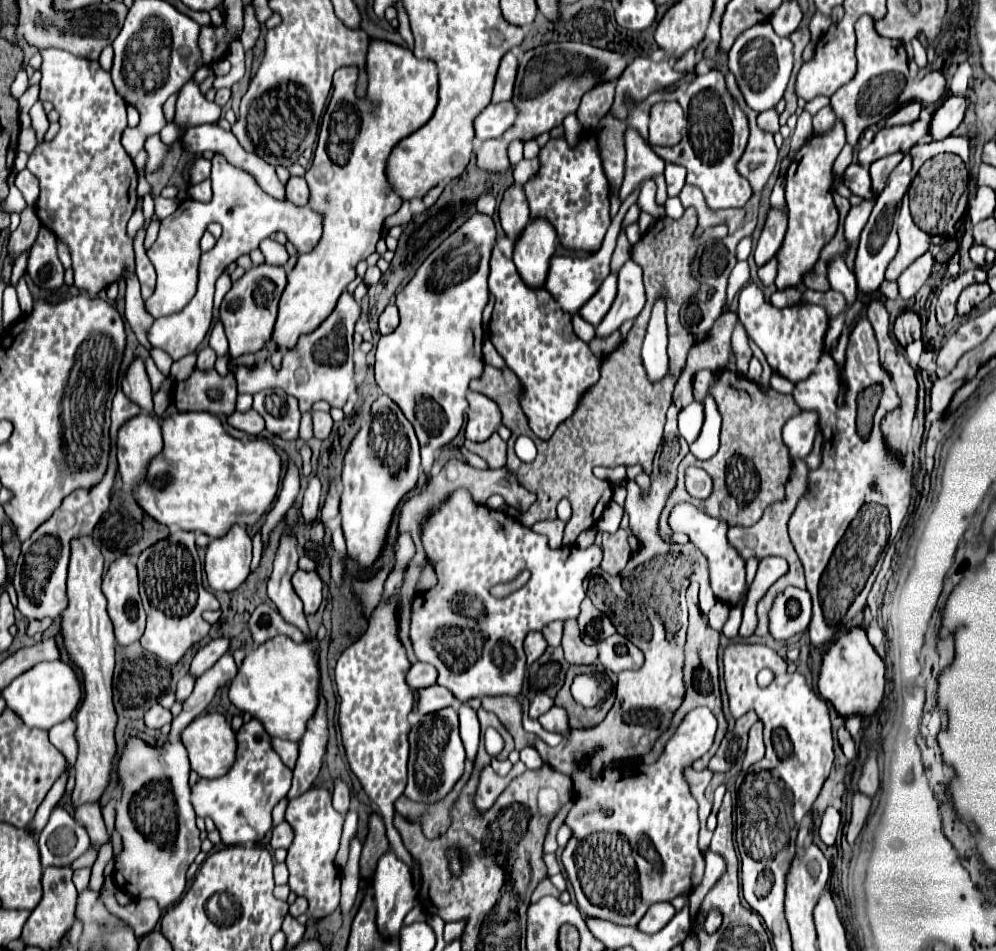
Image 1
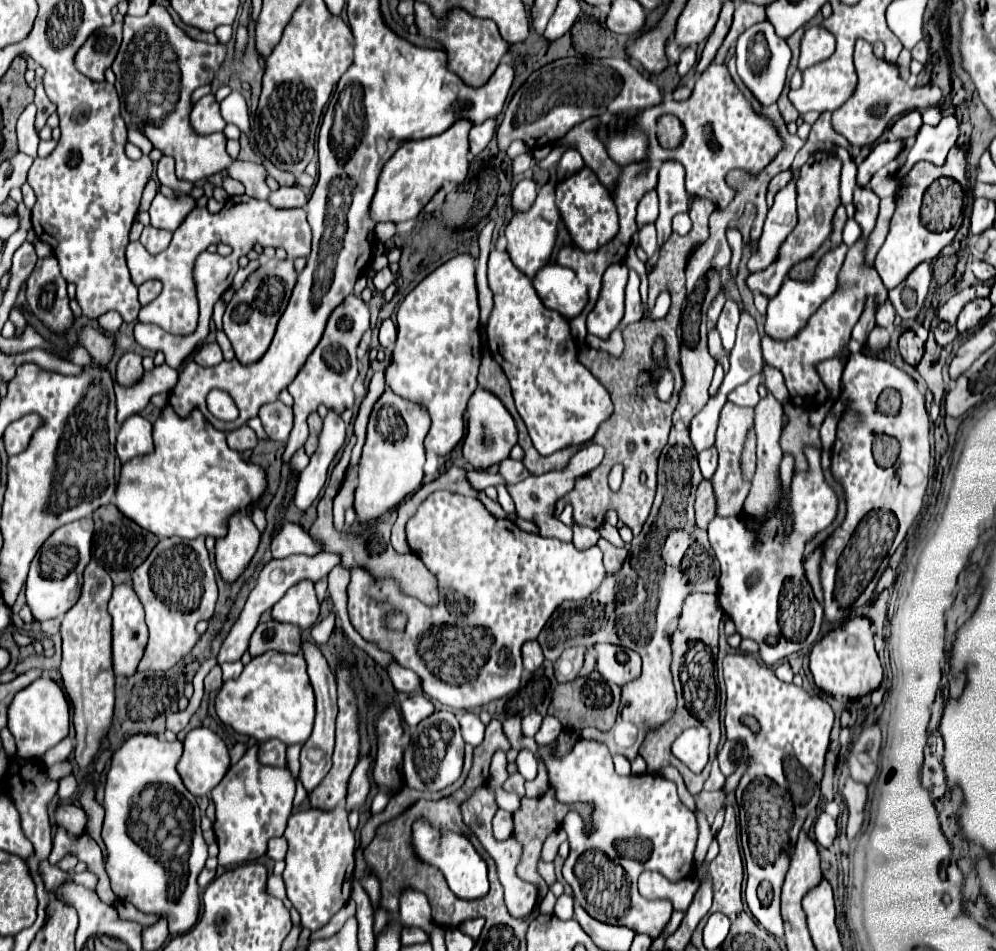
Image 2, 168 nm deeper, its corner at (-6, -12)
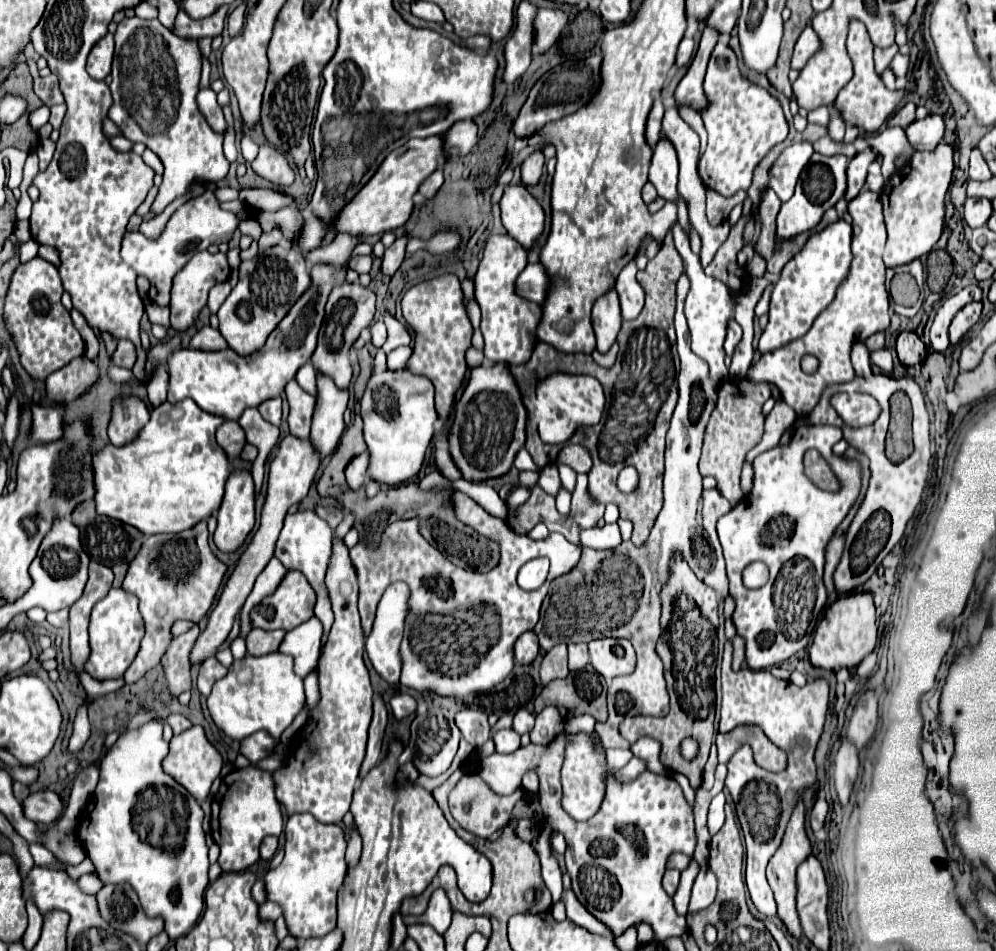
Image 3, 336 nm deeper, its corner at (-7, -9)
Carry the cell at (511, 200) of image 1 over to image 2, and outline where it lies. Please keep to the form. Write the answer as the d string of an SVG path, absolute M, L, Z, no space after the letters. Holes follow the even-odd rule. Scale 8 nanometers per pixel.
M533 177L521 179L513 189L513 209L515 211L527 211L529 203L533 203L537 197L537 183Z

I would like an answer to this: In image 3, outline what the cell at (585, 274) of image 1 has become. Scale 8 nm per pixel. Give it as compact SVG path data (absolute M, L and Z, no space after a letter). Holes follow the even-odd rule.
M536 262L536 264L528 264L524 268L524 272L518 276L516 288L518 288L518 294L524 296L526 300L544 304L546 296L548 296L550 282L552 282L552 278L548 276L546 268L540 262Z

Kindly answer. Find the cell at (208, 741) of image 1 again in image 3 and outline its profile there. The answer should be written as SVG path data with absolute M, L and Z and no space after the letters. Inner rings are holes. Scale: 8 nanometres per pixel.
M192 726L188 730L184 730L178 736L172 736L170 740L170 754L164 760L164 772L168 772L170 776L174 776L178 780L178 784L182 784L198 802L206 800L212 782L220 776L220 770L224 766L224 760L220 756L220 752L208 742L204 728L202 726Z

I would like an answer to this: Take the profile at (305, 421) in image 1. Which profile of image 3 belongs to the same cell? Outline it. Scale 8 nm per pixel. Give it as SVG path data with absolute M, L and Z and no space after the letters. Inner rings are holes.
M286 436L280 446L278 446L278 452L270 464L270 476L268 476L268 496L266 496L266 502L264 502L264 508L262 508L262 518L260 518L260 528L258 532L254 534L252 542L248 544L248 548L244 550L238 566L234 568L232 576L228 578L226 582L226 588L218 600L218 606L210 612L208 616L208 624L206 624L206 630L198 636L196 644L194 644L194 650L190 654L190 660L192 664L194 662L202 662L206 658L210 658L216 648L226 640L228 632L232 630L234 626L234 620L236 620L236 614L240 612L240 608L244 606L252 586L254 586L254 580L256 576L264 570L264 566L270 562L272 554L274 554L274 544L278 540L278 534L284 526L284 516L288 512L288 508L294 504L294 502L300 502L306 494L308 494L308 488L316 476L316 470L318 470L318 454L314 452L310 440L298 440L294 436Z

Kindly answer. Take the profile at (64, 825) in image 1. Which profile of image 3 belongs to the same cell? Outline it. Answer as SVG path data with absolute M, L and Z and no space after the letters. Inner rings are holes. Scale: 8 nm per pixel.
M90 872L90 874L84 874L84 876L78 880L78 886L80 886L84 892L88 892L88 894L98 894L100 888L102 888L102 882L100 882L98 874Z

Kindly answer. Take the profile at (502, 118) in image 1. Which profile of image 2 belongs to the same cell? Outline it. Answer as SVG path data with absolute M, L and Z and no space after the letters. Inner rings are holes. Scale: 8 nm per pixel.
M489 119L481 125L473 125L469 131L469 153L479 155L493 139L493 131L495 131L495 119Z

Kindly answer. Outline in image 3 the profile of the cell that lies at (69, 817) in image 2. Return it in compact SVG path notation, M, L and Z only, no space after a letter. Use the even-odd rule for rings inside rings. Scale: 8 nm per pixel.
M50 790L30 794L22 802L22 806L24 806L24 816L36 824L54 824L54 822L58 822L60 814L64 810L60 796Z

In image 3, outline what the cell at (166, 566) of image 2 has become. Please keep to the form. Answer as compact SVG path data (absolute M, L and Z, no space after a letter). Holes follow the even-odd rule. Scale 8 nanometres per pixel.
M200 522L180 534L156 534L144 538L142 552L138 552L138 556L130 562L122 584L126 592L138 596L138 608L146 622L146 636L142 640L140 652L124 674L128 684L140 680L148 670L160 664L162 656L174 640L172 624L176 620L202 620L208 616L224 574L226 566L212 554L208 546L206 522Z

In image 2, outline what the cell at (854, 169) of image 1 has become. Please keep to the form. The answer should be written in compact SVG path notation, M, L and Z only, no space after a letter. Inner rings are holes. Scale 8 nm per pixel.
M857 187L853 193L853 205L855 205L855 221L861 227L861 237L847 251L845 263L839 271L837 291L817 309L815 315L811 315L809 323L793 339L789 339L789 341L773 341L771 337L761 339L763 359L783 373L785 385L787 385L789 395L791 395L791 403L795 407L803 407L807 411L821 407L829 399L829 391L823 385L821 377L817 375L815 365L819 361L833 359L833 357L847 361L851 355L851 351L849 351L851 329L855 327L857 319L861 317L867 299L873 297L875 309L879 309L887 301L887 289L881 283L881 277L877 275L877 271L871 265L865 263L867 237L875 229L875 221L877 221L877 213L879 213L879 197L869 187Z

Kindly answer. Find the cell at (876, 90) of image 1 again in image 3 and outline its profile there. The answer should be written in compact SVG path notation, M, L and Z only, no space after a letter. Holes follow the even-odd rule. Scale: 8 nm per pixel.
M852 20L850 22L850 32L848 32L848 56L854 58L854 78L840 90L836 102L834 102L834 108L836 112L842 116L842 120L850 126L856 126L856 128L862 128L864 132L872 134L876 132L894 112L896 108L902 104L902 100L906 98L908 90L888 90L884 84L882 84L882 78L880 74L874 70L874 60L872 60L872 42L870 42L870 36L866 32L866 26L858 20Z

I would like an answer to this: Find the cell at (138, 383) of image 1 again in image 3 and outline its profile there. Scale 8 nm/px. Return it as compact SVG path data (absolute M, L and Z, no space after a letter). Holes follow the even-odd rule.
M118 340L118 348L114 352L114 364L132 370L136 364L136 346L130 340Z

